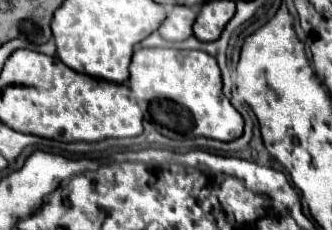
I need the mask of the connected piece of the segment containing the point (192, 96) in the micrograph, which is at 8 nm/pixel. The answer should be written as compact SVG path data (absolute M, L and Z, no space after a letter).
M136 49L130 63L128 85L138 99L144 119L164 137L192 139L208 137L232 141L242 135L244 121L240 113L222 99L220 67L212 55L188 49Z

